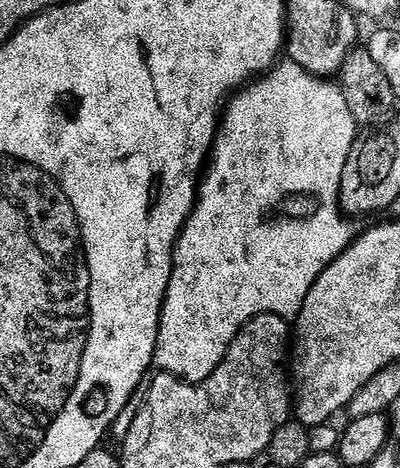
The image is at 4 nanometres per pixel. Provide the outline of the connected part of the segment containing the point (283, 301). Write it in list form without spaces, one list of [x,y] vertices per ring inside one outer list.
[[[296,59],[287,60],[256,77],[228,101],[219,125],[220,135],[217,143],[213,145],[207,171],[199,184],[197,203],[177,240],[177,249],[173,251],[173,277],[169,283],[169,295],[165,297],[165,308],[161,311],[159,364],[164,371],[172,372],[173,375],[190,382],[204,380],[221,365],[223,358],[229,353],[230,345],[235,342],[235,338],[248,320],[262,314],[296,317],[301,310],[303,294],[309,291],[310,286],[319,278],[319,274],[323,274],[325,267],[336,262],[355,239],[355,231],[353,232],[352,226],[344,220],[346,217],[341,206],[341,183],[347,158],[359,139],[359,117],[340,83],[322,78]]]

